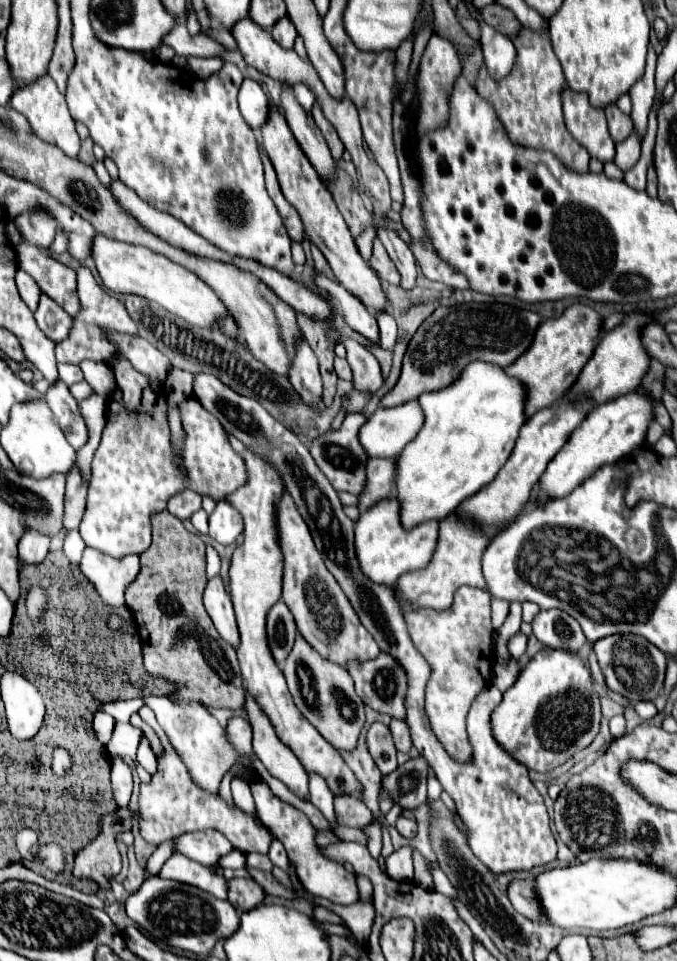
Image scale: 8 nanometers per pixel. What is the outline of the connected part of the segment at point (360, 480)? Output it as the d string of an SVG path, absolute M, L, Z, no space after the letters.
M350 413L344 417L344 423L338 431L326 431L318 439L314 439L310 445L310 453L316 461L316 465L330 479L330 483L336 491L348 491L352 495L358 495L358 491L362 491L362 487L366 487L366 459L368 459L368 455L358 441L358 431L364 423L366 423L364 415Z

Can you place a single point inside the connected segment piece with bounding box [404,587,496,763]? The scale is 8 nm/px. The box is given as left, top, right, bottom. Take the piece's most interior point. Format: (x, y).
(458, 643)

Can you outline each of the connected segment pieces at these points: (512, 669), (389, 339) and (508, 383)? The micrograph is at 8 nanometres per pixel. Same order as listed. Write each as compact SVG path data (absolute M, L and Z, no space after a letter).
M512 659L506 667L496 665L494 667L494 685L504 693L518 677L518 667L516 667L516 659Z
M380 313L378 325L380 325L380 347L392 351L396 345L396 321L394 321L394 317L390 313L388 315Z
M468 363L466 371L462 371L462 375L450 387L420 395L426 423L416 439L408 443L398 457L396 471L396 499L400 501L400 519L406 529L412 529L422 521L444 519L464 499L476 495L478 489L488 485L498 475L500 467L514 449L520 427L526 421L526 401L526 387L518 379L506 375L504 369L490 363Z

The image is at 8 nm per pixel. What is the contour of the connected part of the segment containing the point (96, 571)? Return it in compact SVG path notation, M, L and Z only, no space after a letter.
M86 547L80 569L86 579L96 587L104 603L108 603L110 607L122 607L126 585L130 585L140 571L140 559L138 555L112 559L110 555Z

